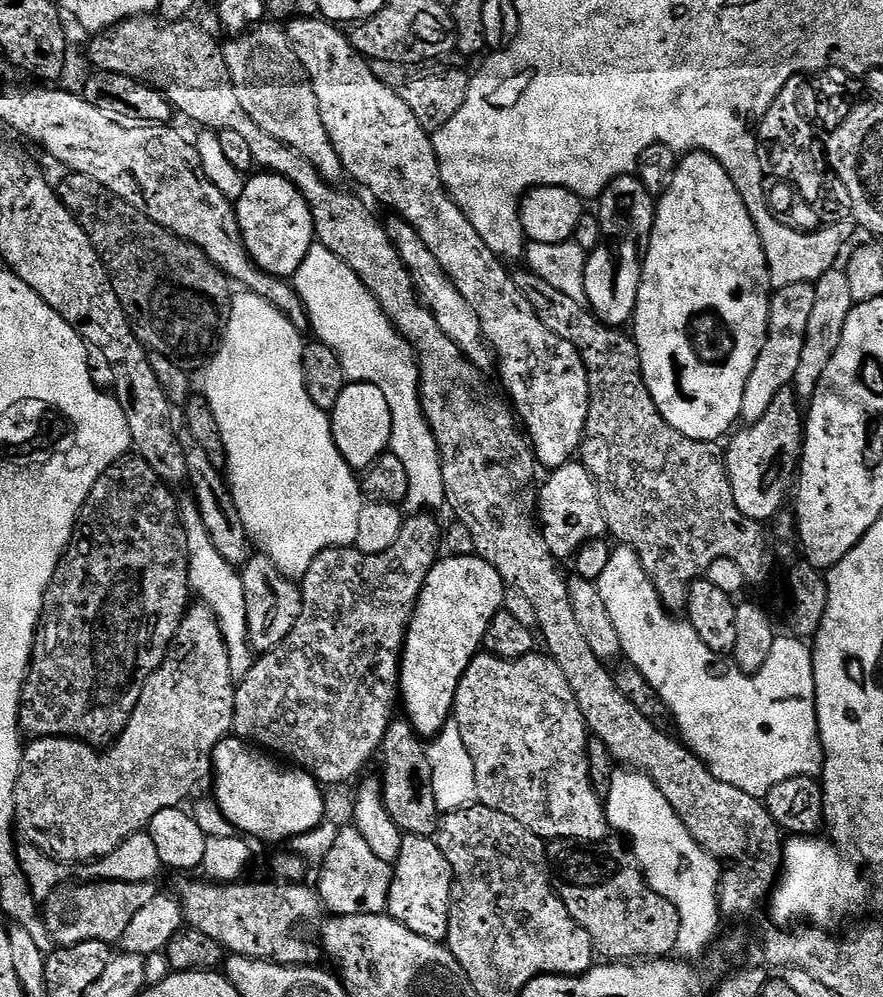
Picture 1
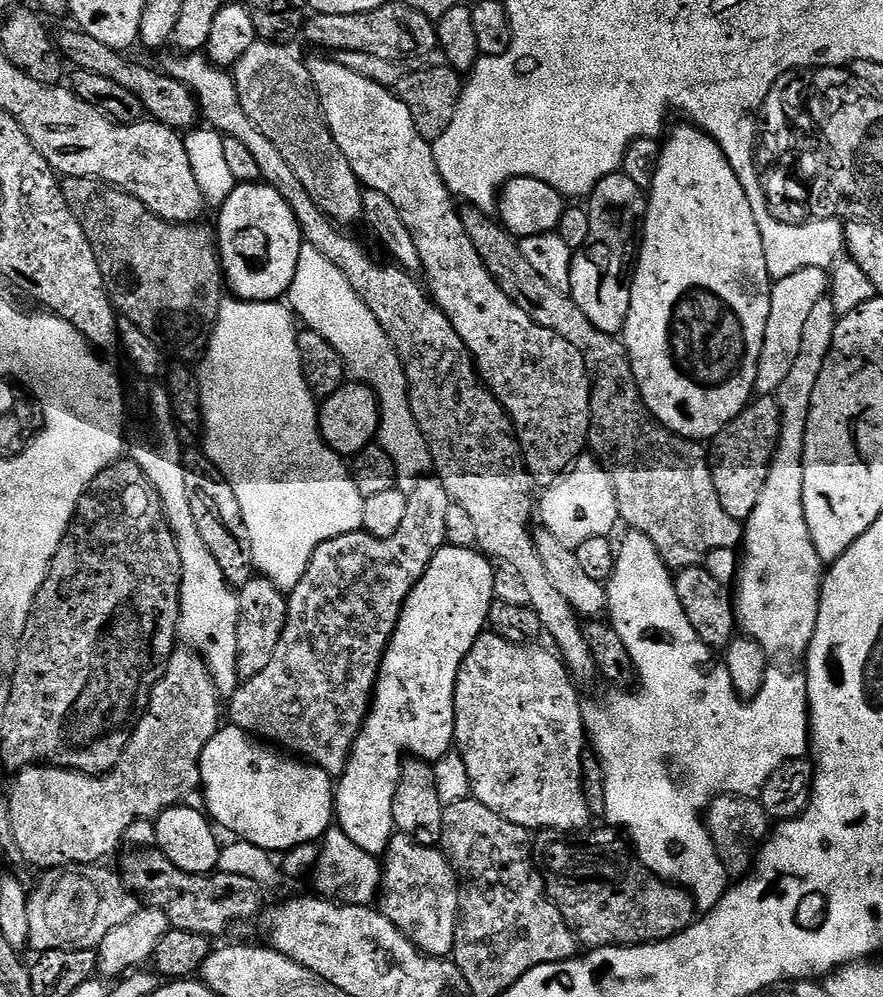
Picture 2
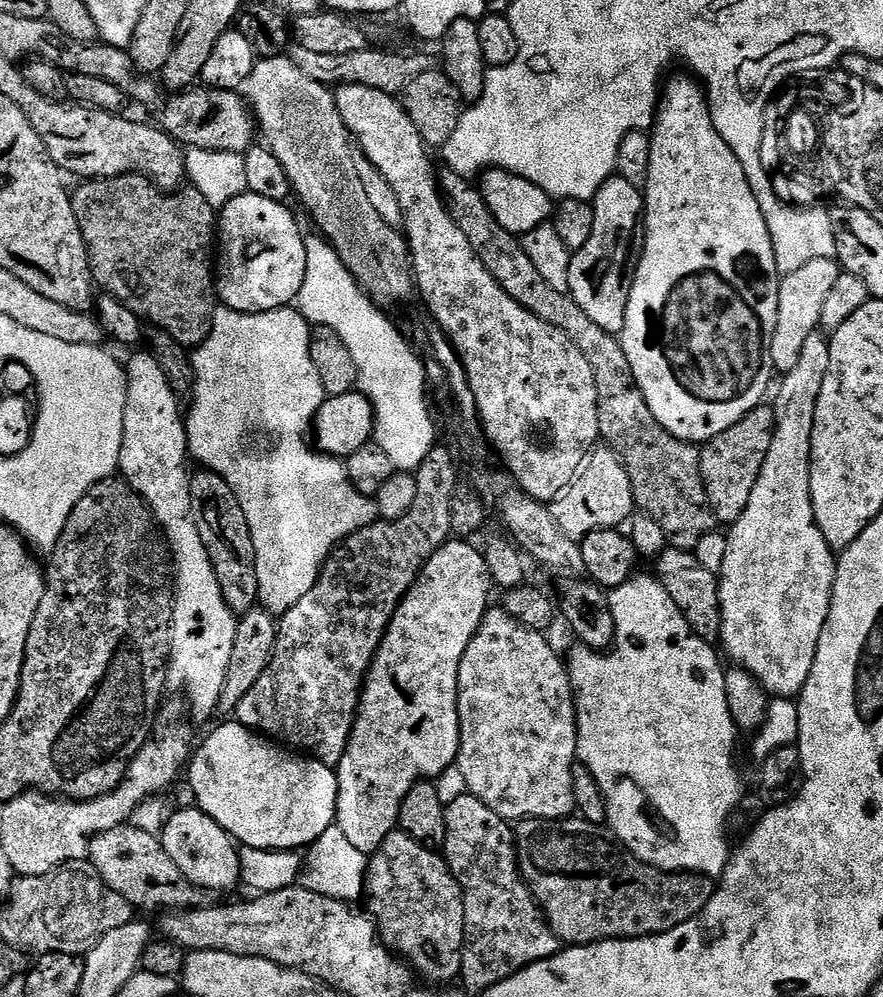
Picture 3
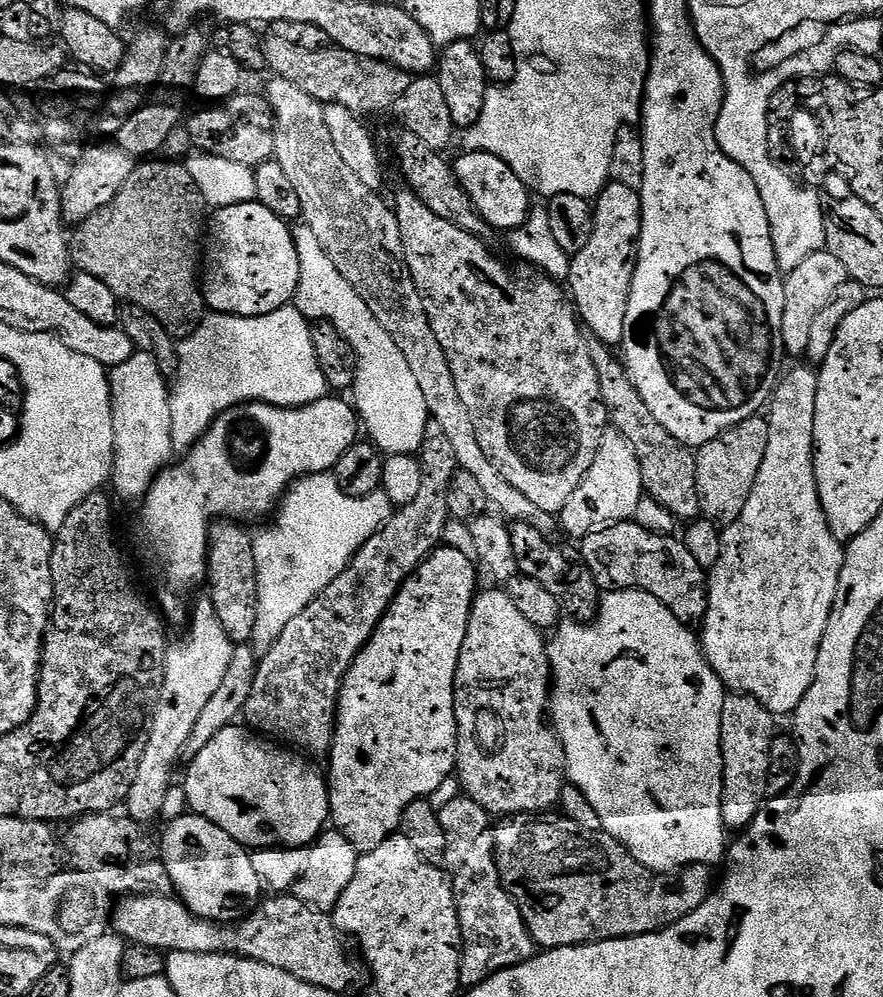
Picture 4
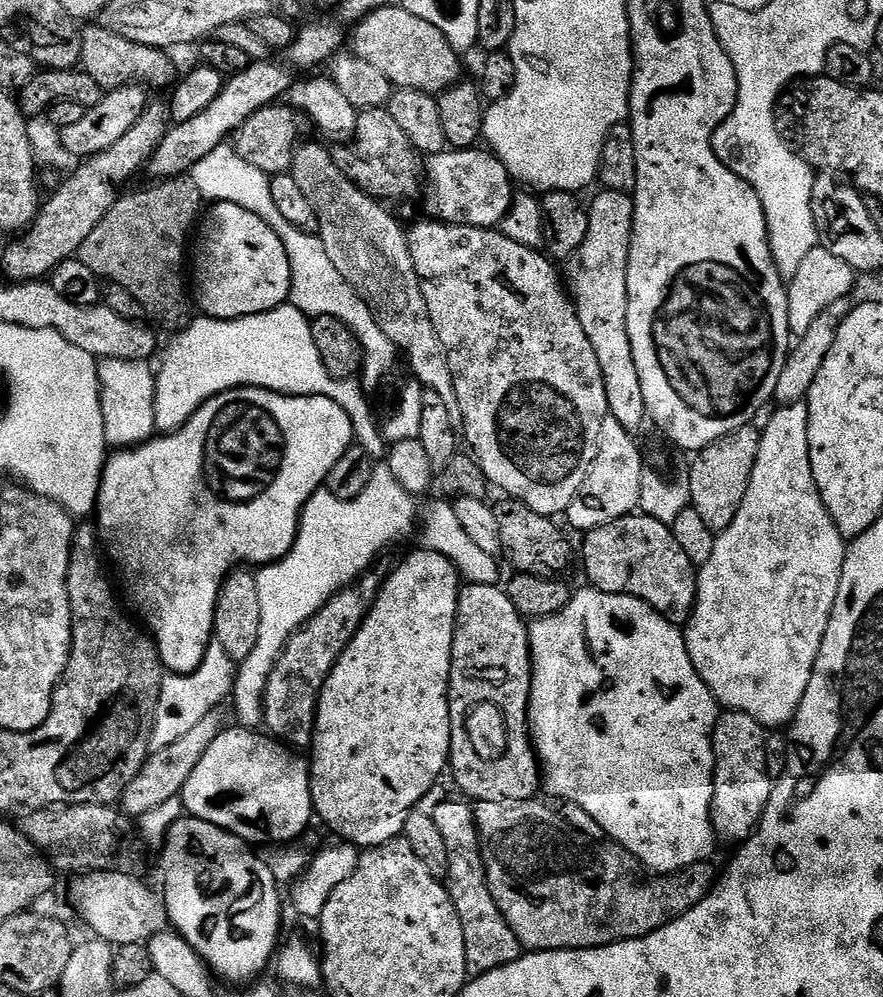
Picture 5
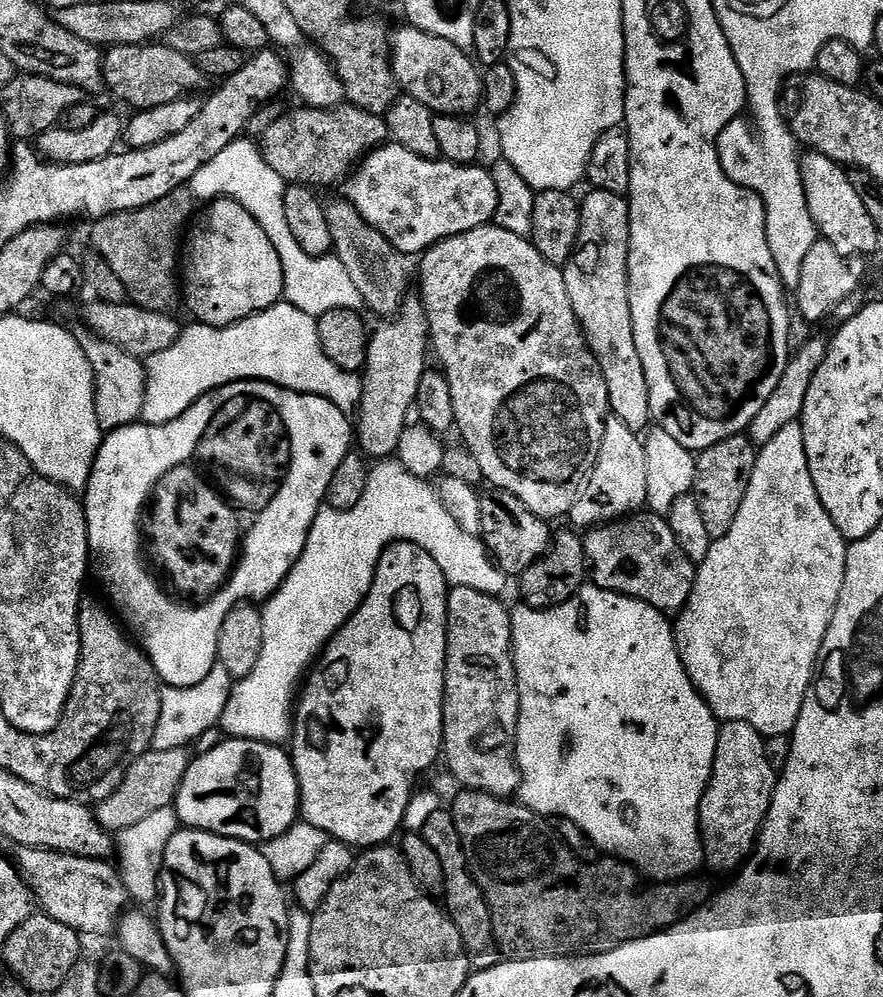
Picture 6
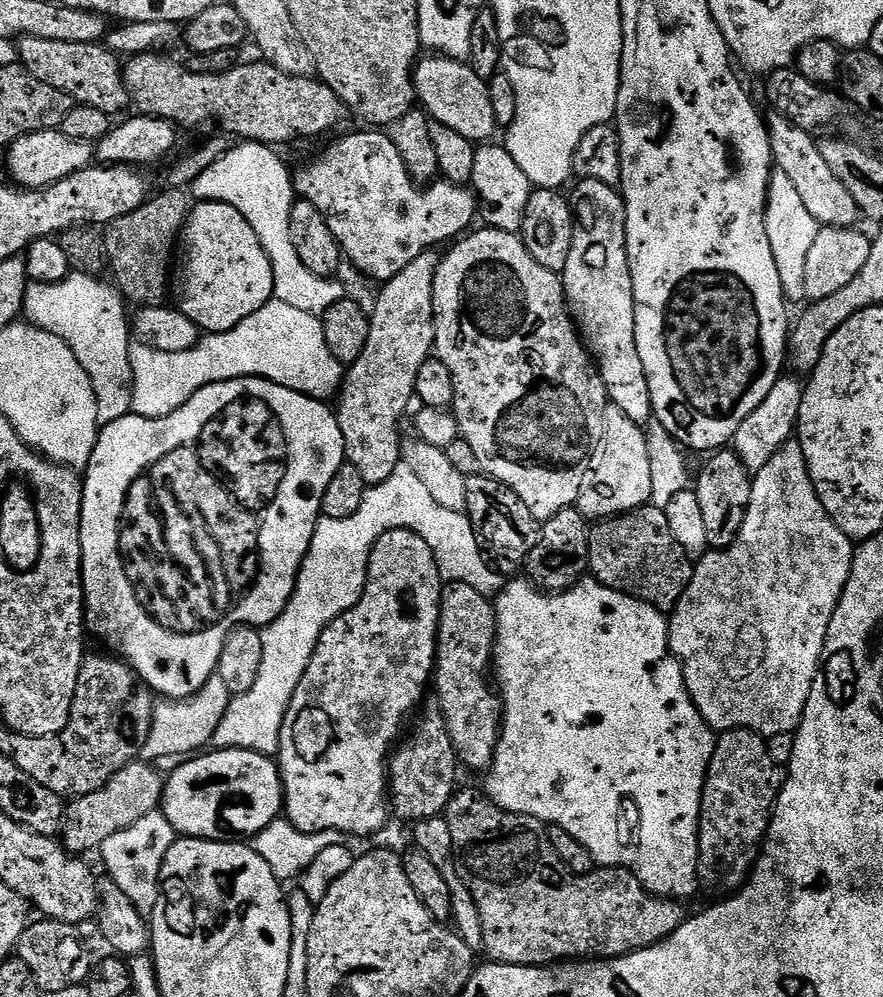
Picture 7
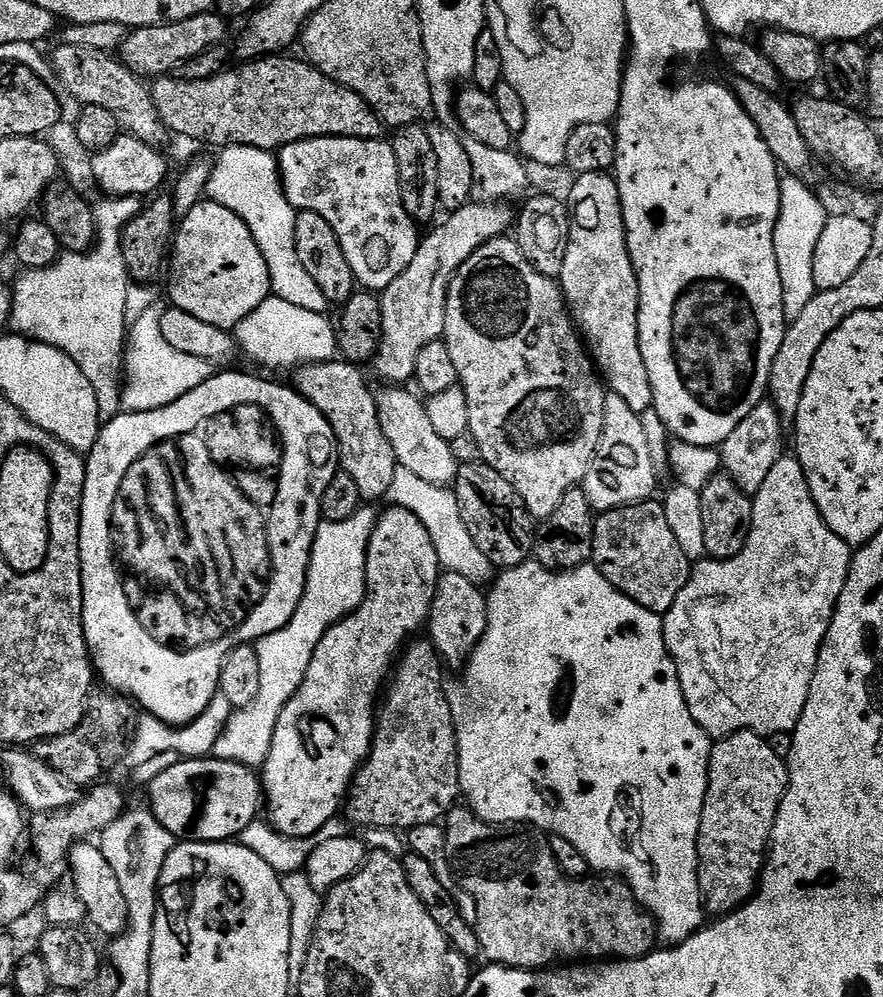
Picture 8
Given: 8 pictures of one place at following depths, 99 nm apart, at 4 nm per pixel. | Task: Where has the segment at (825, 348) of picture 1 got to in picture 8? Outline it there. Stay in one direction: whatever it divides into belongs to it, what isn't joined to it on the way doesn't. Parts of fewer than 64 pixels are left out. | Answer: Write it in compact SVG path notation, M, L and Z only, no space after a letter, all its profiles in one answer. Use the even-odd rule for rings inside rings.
M781 455L774 470L770 470L766 482L762 482L762 490L756 492L752 510L752 525L744 549L729 560L705 558L699 561L693 567L686 586L682 586L682 594L678 594L678 598L674 598L674 606L670 606L670 610L663 613L662 616L666 646L678 670L686 706L690 706L690 714L694 714L694 722L698 722L698 726L702 726L702 730L706 730L706 734L713 738L733 736L736 732L756 732L759 736L767 738L774 734L796 731L798 722L802 718L802 710L806 710L806 698L810 694L810 682L814 678L814 670L818 666L820 647L824 645L836 603L848 581L848 571L854 555L849 544L842 538L838 538L838 534L834 534L834 530L830 530L830 526L826 526L826 522L810 494L806 474L795 455Z

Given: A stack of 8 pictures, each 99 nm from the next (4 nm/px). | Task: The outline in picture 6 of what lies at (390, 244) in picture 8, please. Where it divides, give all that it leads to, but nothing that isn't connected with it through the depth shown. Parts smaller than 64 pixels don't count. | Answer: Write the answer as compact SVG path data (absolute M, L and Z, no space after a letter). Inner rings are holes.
M389 142L374 149L356 165L351 175L343 181L343 195L356 207L358 214L362 214L367 224L377 228L400 252L416 258L446 238L466 234L495 221L498 186L494 184L491 171L480 167L479 163L455 164L443 158L427 160L414 154L414 150L406 150L406 146Z

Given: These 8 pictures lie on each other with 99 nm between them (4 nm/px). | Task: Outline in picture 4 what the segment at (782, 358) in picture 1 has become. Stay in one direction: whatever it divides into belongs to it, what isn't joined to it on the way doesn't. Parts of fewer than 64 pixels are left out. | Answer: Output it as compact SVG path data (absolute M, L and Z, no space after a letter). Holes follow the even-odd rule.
M826 250L810 254L806 262L784 277L784 305L782 306L782 342L789 357L803 357L810 346L810 330L814 318L826 310L826 306L838 294L838 289L850 279L846 266Z

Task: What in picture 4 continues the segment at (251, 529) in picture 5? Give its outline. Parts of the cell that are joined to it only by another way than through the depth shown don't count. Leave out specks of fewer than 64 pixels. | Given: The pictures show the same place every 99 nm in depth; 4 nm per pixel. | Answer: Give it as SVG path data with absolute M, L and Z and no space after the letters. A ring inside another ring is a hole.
M329 394L323 400L314 402L313 404L304 404L301 408L276 408L273 404L241 404L234 408L229 408L226 415L218 416L211 428L200 437L193 448L189 448L186 455L183 457L184 464L173 463L171 466L164 469L152 485L148 487L147 494L144 495L140 508L140 532L144 535L144 540L148 543L150 551L156 555L156 560L160 563L160 576L164 579L164 593L160 596L159 607L162 609L163 615L169 621L172 620L176 624L183 625L187 619L188 612L186 604L184 608L184 595L191 590L195 584L203 585L209 573L208 567L208 552L209 552L209 529L210 521L208 522L208 507L216 508L220 504L220 492L224 495L224 512L229 521L245 522L244 520L260 520L263 516L271 517L274 509L277 507L278 501L283 497L284 493L292 487L296 481L303 479L306 476L311 476L312 473L331 473L336 467L338 458L342 458L342 454L346 454L346 450L350 450L352 444L357 443L356 428L358 432L358 417L355 407L347 399L337 398L335 395Z

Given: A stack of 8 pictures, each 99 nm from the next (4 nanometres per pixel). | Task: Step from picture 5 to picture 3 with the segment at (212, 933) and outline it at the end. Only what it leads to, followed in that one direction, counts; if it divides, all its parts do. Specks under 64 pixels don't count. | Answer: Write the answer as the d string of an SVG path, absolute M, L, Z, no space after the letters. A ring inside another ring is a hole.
M199 807L173 811L164 823L162 839L166 854L174 858L178 870L182 870L191 884L212 893L224 892L241 883L240 853L236 841Z

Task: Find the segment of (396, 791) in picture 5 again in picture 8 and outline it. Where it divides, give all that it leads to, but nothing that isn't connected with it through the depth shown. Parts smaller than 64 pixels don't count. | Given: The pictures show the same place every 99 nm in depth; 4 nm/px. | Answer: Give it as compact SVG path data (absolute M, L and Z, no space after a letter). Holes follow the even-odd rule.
M388 506L384 513L381 511L376 525L372 528L372 537L368 543L364 600L356 611L351 612L349 616L343 616L337 624L330 626L330 630L326 630L326 634L322 634L322 642L318 642L318 646L314 646L314 658L310 658L310 666L306 666L306 678L302 678L302 686L298 686L294 698L290 698L290 702L286 702L286 706L278 718L278 726L274 730L274 742L270 742L268 757L262 769L262 787L266 801L266 820L277 832L292 839L306 839L308 836L314 836L328 822L337 819L341 815L342 805L348 799L348 793L353 780L356 778L356 773L363 766L368 751L372 748L372 737L376 734L378 697L385 691L386 681L389 679L390 673L393 671L394 665L406 645L419 633L416 632L419 628L421 631L427 625L430 606L434 602L434 590L438 586L441 575L442 567L439 562L438 552L434 548L434 542L431 541L426 526L419 521L415 514L408 509L397 506Z

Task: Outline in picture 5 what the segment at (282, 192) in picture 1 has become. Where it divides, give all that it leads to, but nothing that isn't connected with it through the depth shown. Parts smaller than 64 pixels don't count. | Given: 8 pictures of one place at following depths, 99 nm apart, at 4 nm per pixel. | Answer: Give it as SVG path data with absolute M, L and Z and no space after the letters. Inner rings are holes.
M216 202L209 208L212 209L209 212L207 209L199 225L198 235L194 240L194 255L190 260L191 271L192 268L196 271L194 300L198 308L200 303L200 308L204 311L201 313L214 320L241 320L247 316L257 316L281 308L283 304L289 303L292 294L292 271L286 246L282 246L282 238L278 238L278 234L274 234L272 227L262 222L258 214L250 214L250 210L234 202Z

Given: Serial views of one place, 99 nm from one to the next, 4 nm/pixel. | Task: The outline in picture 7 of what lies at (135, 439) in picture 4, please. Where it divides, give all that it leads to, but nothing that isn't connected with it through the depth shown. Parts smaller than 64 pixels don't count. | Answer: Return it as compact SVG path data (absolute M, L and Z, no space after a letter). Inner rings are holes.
M73 271L61 284L29 283L24 299L23 315L27 323L46 330L66 342L74 350L74 358L86 370L94 386L94 398L98 406L98 422L101 426L118 422L118 418L132 412L132 367L130 366L130 316L124 313L126 301L115 283L104 281L100 276L87 276Z

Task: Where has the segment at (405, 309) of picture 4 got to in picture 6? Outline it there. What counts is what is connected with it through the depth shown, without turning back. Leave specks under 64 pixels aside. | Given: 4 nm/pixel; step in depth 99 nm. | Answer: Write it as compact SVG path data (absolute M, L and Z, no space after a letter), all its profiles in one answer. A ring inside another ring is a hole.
M347 198L339 199L326 208L334 255L342 262L346 274L350 274L350 282L358 286L361 301L369 304L378 315L384 316L380 318L391 318L409 299L408 287L414 284L413 257L400 252L377 228L367 224Z

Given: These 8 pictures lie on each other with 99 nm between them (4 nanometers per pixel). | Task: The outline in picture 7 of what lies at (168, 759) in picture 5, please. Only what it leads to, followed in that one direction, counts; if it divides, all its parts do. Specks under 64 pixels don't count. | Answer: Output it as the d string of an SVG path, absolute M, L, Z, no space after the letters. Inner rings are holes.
M133 762L118 770L102 790L94 790L94 794L75 797L67 805L62 825L62 843L69 853L95 853L106 842L106 838L118 834L118 830L126 830L126 826L134 826L146 814L157 811L164 799L165 777L151 763Z

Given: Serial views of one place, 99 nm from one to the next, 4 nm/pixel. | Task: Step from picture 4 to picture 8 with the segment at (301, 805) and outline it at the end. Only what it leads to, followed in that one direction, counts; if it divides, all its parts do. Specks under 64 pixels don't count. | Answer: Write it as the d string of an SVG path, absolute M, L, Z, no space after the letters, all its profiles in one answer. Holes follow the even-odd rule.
M181 758L176 766L163 771L158 778L147 784L146 792L152 803L152 815L180 842L223 844L235 841L247 827L258 820L265 803L261 777L253 769L244 764L211 758Z

